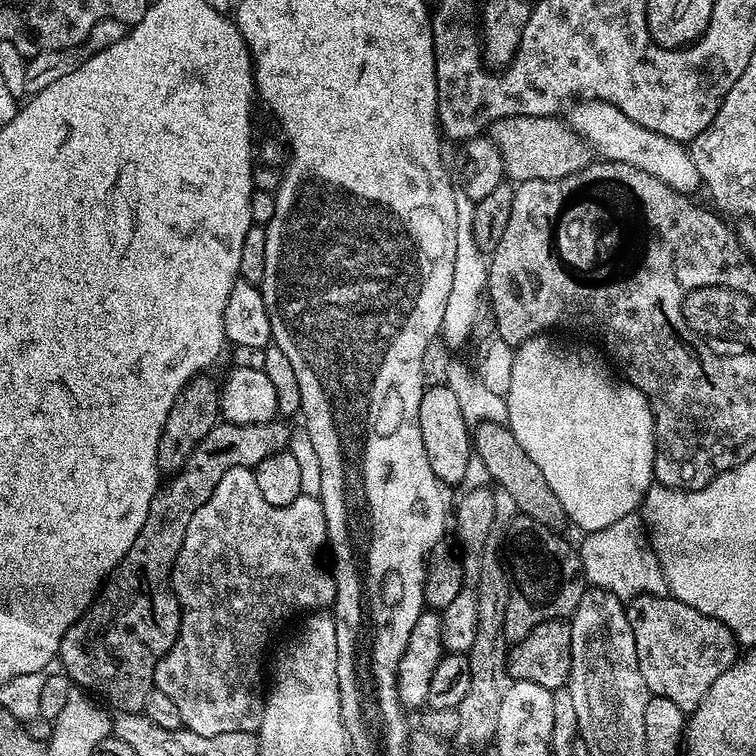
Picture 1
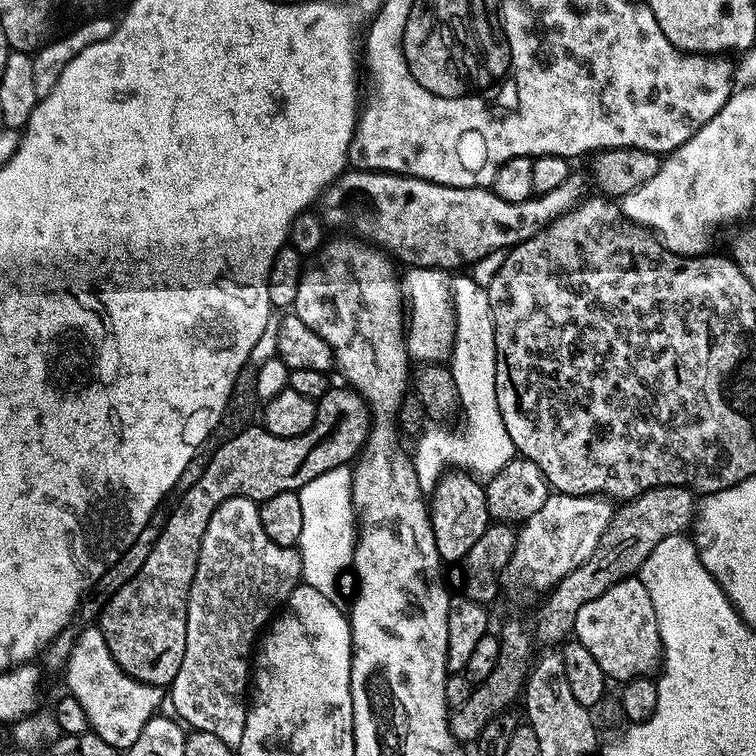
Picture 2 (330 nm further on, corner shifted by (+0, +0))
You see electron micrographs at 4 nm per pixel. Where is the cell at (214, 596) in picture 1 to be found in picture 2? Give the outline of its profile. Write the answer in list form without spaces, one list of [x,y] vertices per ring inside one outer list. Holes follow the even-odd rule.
[[[239,496],[222,502],[222,506],[214,510],[214,518],[210,518],[210,526],[206,526],[206,534],[202,538],[202,550],[188,595],[186,650],[182,666],[178,666],[178,674],[170,685],[172,704],[177,712],[175,715],[189,729],[214,734],[231,746],[242,742],[242,730],[246,730],[246,697],[250,692],[250,661],[254,656],[254,645],[262,629],[301,580],[299,551],[283,548],[266,538],[257,501]]]

